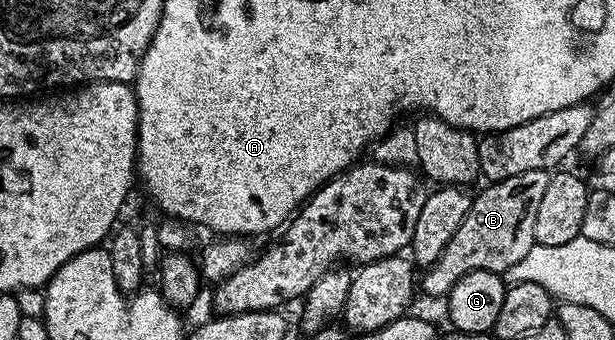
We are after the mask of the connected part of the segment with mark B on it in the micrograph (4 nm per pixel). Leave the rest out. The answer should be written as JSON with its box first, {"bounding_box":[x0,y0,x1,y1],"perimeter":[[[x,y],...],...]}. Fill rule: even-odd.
{"bounding_box":[421,170,550,299],"perimeter":[[[549,170],[520,172],[520,176],[508,176],[508,180],[483,185],[483,190],[473,195],[460,228],[456,228],[452,240],[448,240],[448,248],[440,252],[433,266],[423,273],[426,274],[423,278],[421,275],[421,293],[423,290],[430,298],[445,299],[450,289],[468,272],[483,270],[502,276],[512,264],[524,260],[536,244],[532,236],[536,208],[548,189],[550,176]]]}

